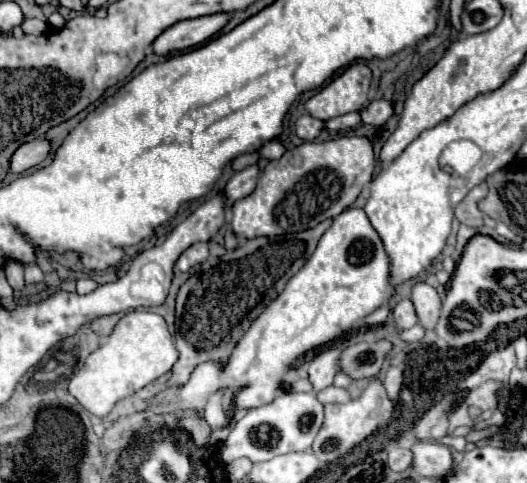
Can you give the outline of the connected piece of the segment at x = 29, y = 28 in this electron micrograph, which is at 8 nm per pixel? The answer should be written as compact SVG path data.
M25 19L21 29L27 35L43 35L43 33L47 33L47 23L41 21L41 19Z

